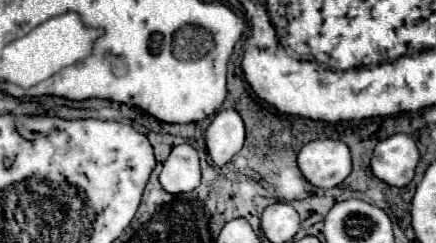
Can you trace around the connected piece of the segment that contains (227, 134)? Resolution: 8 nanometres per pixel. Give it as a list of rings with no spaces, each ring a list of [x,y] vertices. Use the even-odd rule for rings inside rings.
[[[235,110],[219,112],[205,132],[207,152],[215,166],[227,164],[245,142],[245,126]]]

